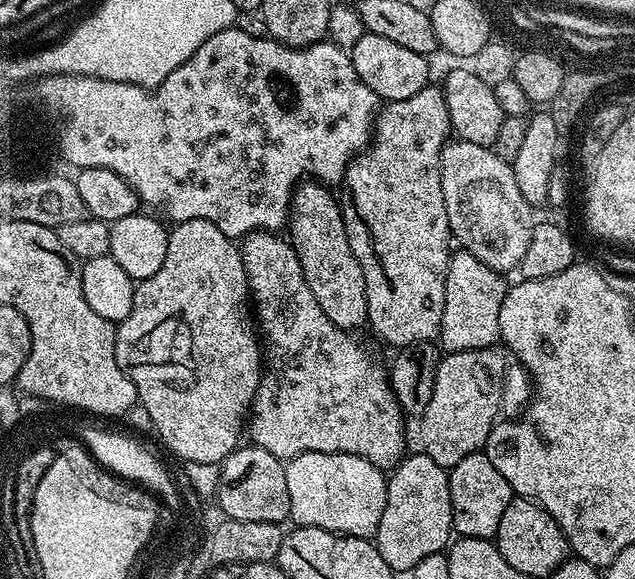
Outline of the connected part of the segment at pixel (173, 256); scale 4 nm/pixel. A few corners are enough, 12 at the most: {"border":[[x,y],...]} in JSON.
{"border":[[179,222],[116,325],[118,367],[161,443],[188,443],[154,369],[262,369],[241,250]]}

